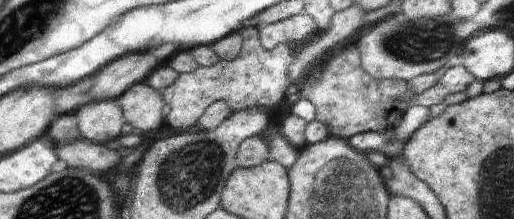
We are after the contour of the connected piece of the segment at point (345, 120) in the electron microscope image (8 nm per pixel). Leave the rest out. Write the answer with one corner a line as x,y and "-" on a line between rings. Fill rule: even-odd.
354,45
343,50
341,54
333,56
321,72
321,78
313,84
299,83
296,87
301,98
309,100
316,109
316,120
323,122
330,131
330,136
337,139
351,139
365,131
383,131
397,126
397,122
404,122
405,114
409,111
413,98
417,96
412,87
405,81
389,81
373,79
364,71
358,48

